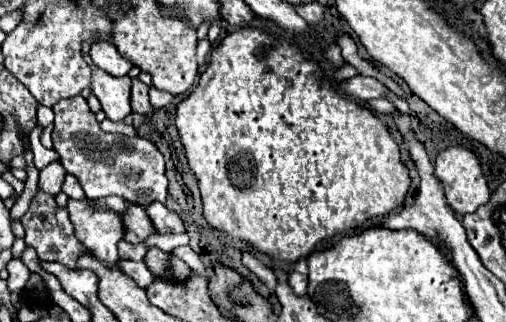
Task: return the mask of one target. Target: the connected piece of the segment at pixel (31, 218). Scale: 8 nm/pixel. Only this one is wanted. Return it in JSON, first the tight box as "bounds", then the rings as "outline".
{"bounds":[20,192,82,270],"outline":[[[36,192],[36,196],[32,198],[30,210],[20,218],[26,230],[26,244],[32,246],[38,252],[40,260],[46,262],[60,262],[68,268],[74,270],[74,260],[78,256],[78,252],[82,250],[82,244],[78,242],[78,238],[74,236],[72,224],[68,220],[68,210],[66,208],[58,208],[54,202],[54,196],[44,194],[44,192]]]}

